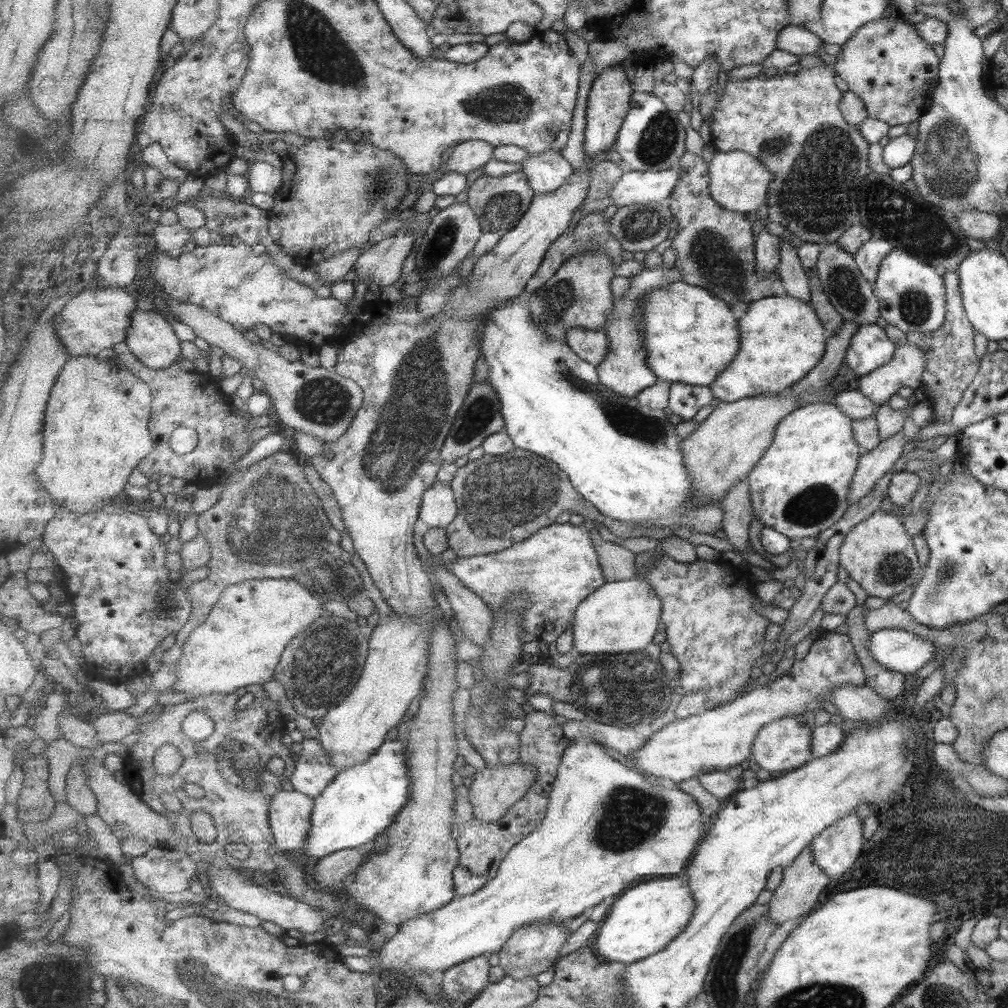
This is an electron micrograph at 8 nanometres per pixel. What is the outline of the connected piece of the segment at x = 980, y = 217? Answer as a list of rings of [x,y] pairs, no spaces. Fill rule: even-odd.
[[[968,210],[958,212],[955,218],[959,228],[975,240],[991,240],[995,236],[1000,236],[1001,218],[992,212],[979,212],[978,210]]]

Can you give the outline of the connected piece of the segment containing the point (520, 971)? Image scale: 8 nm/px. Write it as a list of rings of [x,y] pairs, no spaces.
[[[543,921],[520,926],[498,952],[499,964],[512,978],[538,977],[542,972],[554,968],[554,964],[561,959],[560,952],[571,938],[572,933],[566,923]]]

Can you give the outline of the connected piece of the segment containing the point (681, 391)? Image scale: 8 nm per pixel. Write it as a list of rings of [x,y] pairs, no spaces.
[[[683,382],[672,383],[670,390],[670,410],[681,420],[693,420],[697,412],[711,404],[716,395],[708,386],[691,386]]]

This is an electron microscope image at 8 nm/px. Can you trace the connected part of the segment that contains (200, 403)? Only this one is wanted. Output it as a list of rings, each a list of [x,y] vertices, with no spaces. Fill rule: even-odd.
[[[131,351],[127,353],[111,353],[116,366],[121,370],[129,370],[143,379],[151,388],[152,417],[150,430],[155,438],[152,453],[141,461],[138,468],[150,479],[159,482],[163,476],[183,478],[201,489],[211,488],[218,484],[222,476],[226,476],[234,463],[247,456],[252,449],[251,435],[254,429],[249,428],[250,411],[241,411],[233,407],[231,400],[219,388],[220,379],[209,372],[183,370],[181,356],[168,369],[153,370],[136,357]],[[187,426],[199,433],[199,444],[189,454],[179,454],[171,446],[172,434],[176,428]],[[225,441],[232,441],[232,448],[225,448]]]

